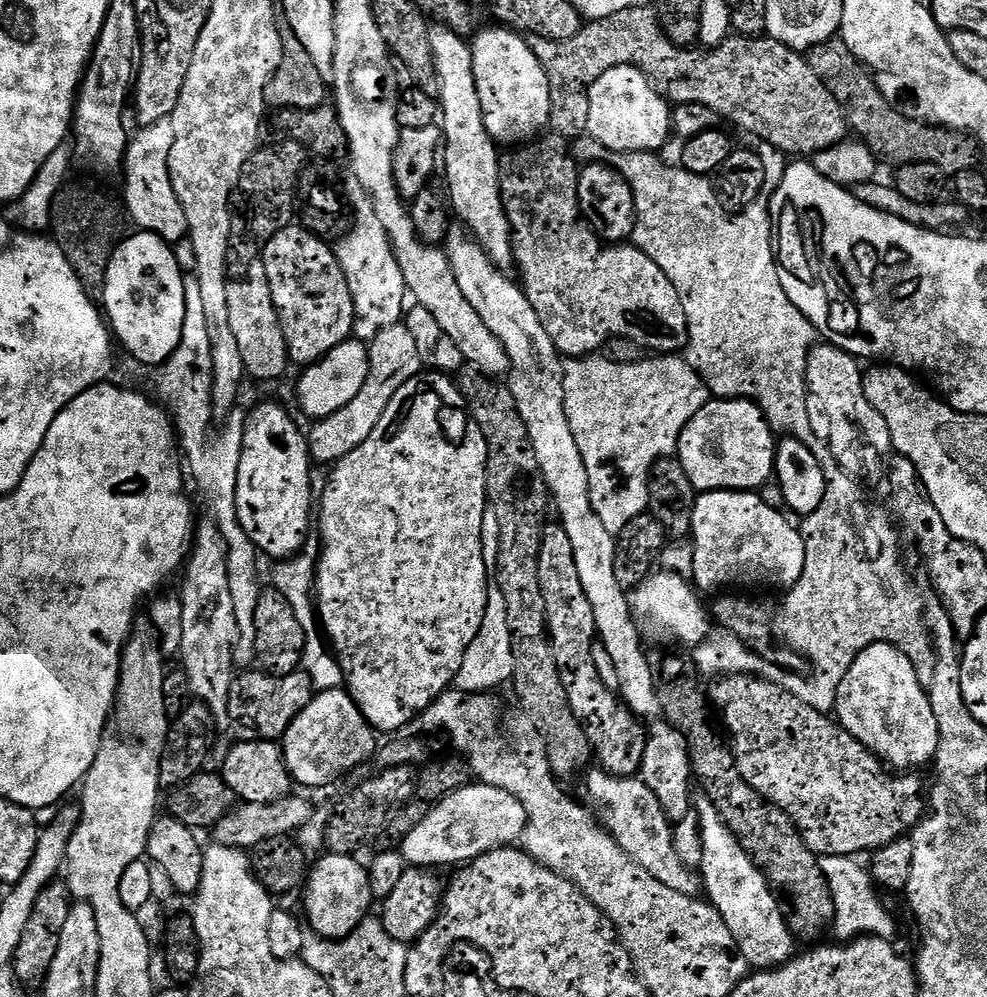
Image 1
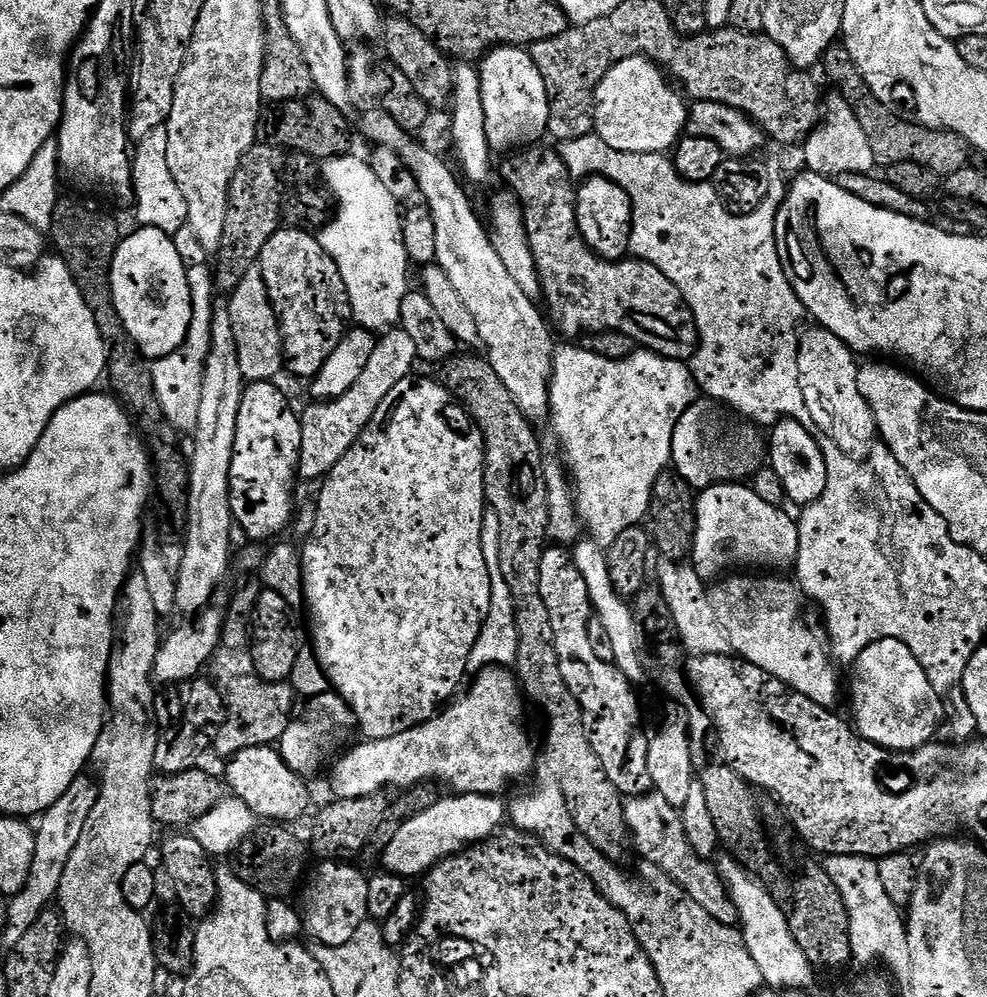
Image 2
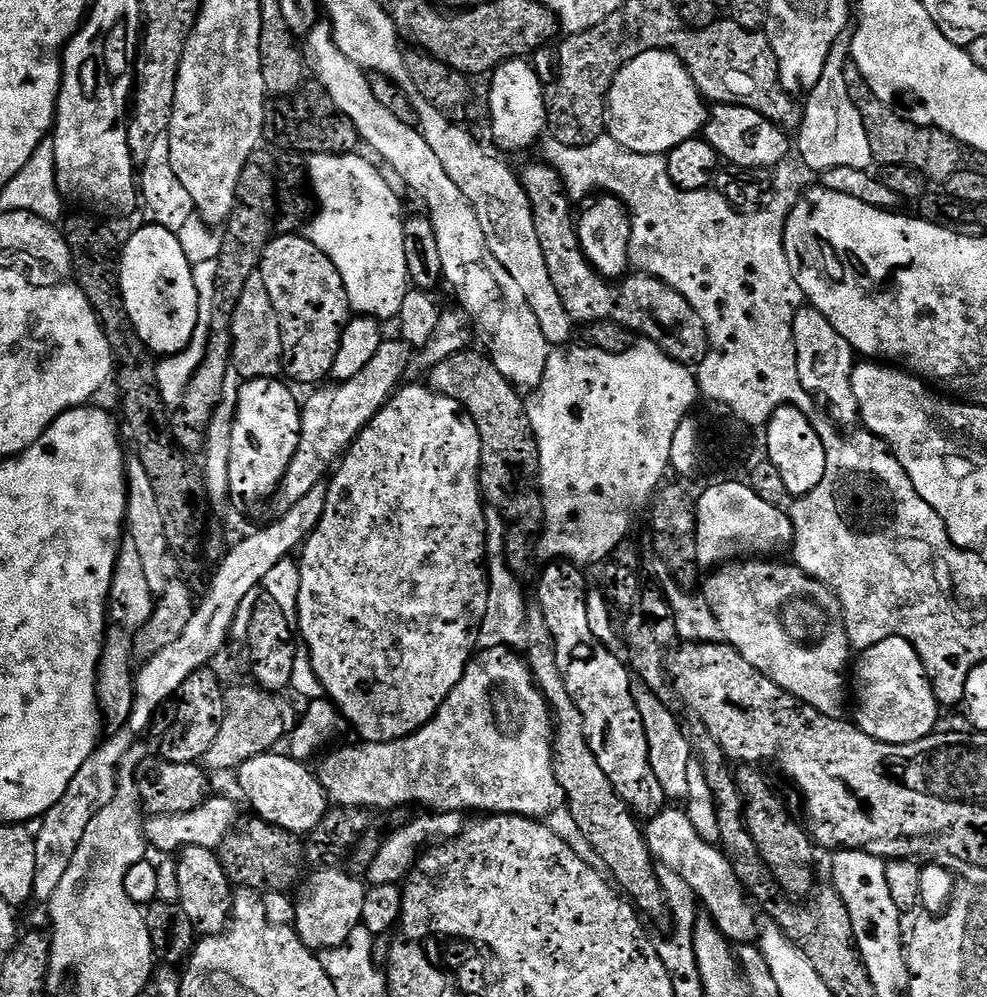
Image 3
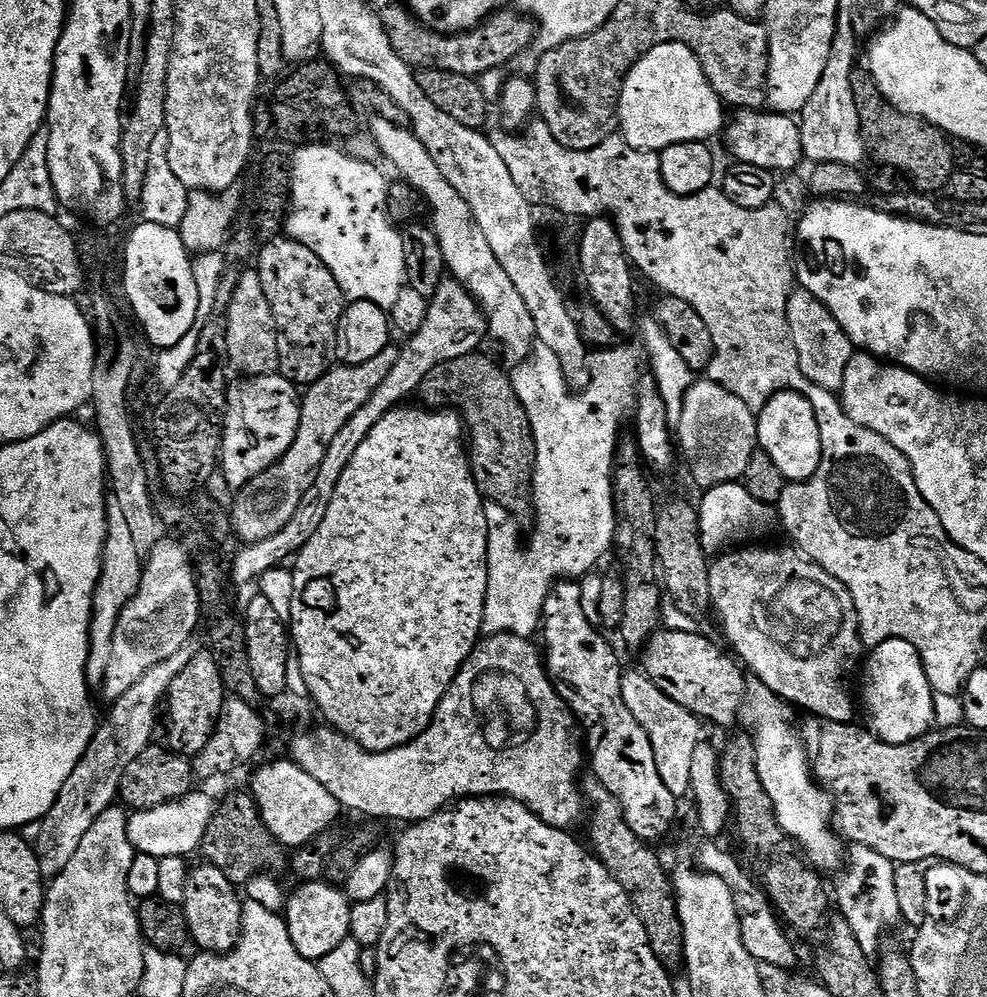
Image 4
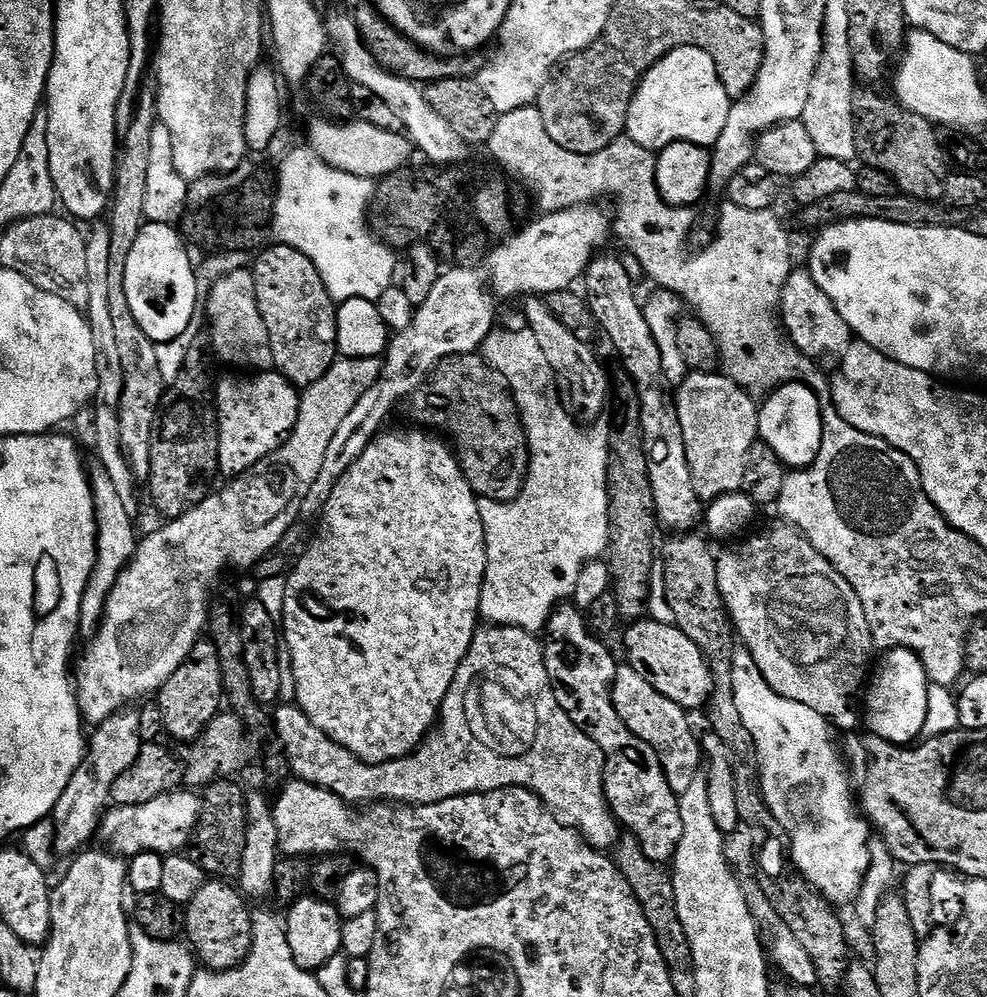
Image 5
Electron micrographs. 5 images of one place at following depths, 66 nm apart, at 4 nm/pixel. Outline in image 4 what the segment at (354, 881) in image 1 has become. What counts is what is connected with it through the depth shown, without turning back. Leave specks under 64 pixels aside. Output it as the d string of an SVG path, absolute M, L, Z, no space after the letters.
M312 878L301 883L300 889L293 896L291 893L286 900L286 919L290 930L290 942L294 942L294 950L298 950L298 954L302 954L302 958L313 962L319 962L322 958L326 958L326 954L330 954L330 950L342 946L342 942L349 939L350 914L353 906L353 901L349 900L337 885L317 880Z

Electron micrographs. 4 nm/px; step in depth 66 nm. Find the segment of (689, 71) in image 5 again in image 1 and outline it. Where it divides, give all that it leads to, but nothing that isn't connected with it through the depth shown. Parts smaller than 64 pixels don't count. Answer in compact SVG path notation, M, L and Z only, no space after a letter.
M618 66L614 70L606 70L606 74L602 74L602 78L598 78L598 82L594 82L588 87L588 131L587 135L597 140L602 146L608 148L612 152L622 151L642 151L655 153L658 148L662 147L667 142L668 136L672 132L672 108L669 101L665 97L661 96L653 86L651 79L645 76L643 72L634 69L627 68L626 66Z

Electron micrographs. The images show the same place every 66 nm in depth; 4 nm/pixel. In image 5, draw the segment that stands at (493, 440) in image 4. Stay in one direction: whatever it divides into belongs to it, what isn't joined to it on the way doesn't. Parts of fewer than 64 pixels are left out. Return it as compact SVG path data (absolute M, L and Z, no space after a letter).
M469 354L467 356L451 356L441 360L427 376L423 377L420 385L415 388L407 400L403 401L402 412L413 420L413 425L428 430L437 424L452 435L451 443L460 468L480 498L503 498L516 500L524 489L524 477L528 475L528 436L520 423L520 411L516 408L516 400L508 388L506 378L497 368L493 368L483 355Z

